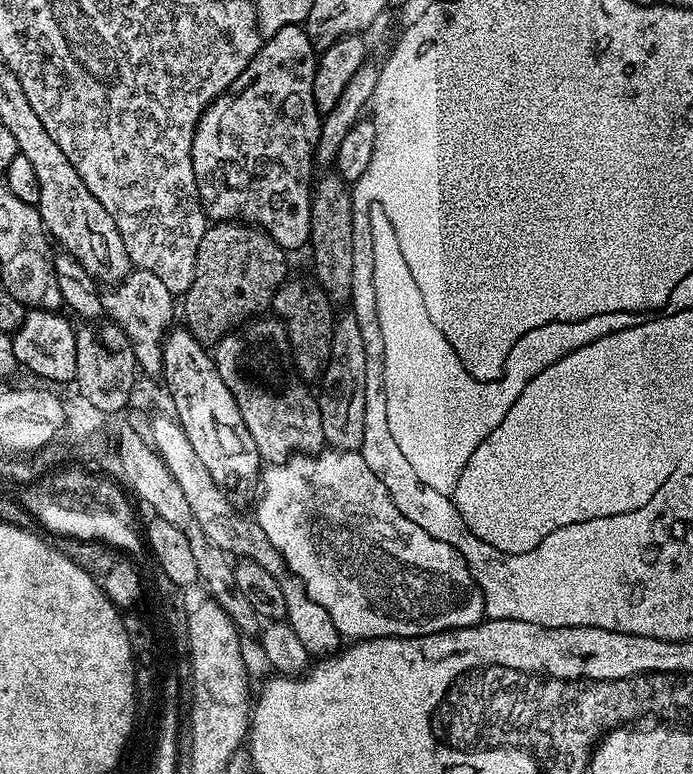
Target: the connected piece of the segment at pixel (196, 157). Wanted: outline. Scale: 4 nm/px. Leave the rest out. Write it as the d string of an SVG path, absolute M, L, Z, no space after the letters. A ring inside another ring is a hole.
M282 26L278 34L261 43L258 54L238 74L229 91L219 96L196 124L192 143L194 178L205 217L212 222L254 224L270 234L285 253L310 241L310 214L314 187L313 156L318 129L318 113L312 97L318 52L313 48L304 26Z

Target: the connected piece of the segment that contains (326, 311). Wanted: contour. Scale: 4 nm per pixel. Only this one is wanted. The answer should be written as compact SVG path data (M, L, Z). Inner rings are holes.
M285 279L280 289L276 291L270 305L271 311L284 323L288 331L288 346L292 349L292 362L301 377L319 377L324 364L330 358L331 336L334 323L334 305L321 290L315 279L292 280Z

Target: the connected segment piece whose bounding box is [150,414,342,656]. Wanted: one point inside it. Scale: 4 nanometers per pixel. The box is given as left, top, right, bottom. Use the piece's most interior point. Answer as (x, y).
(239, 536)

